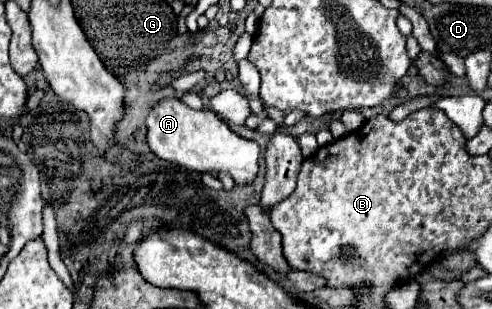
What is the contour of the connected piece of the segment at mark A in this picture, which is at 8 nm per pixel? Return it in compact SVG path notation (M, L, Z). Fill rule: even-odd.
M164 97L146 117L146 141L150 151L190 171L228 171L238 185L248 185L258 175L260 147L256 141L238 137L210 109L192 109L176 97Z

